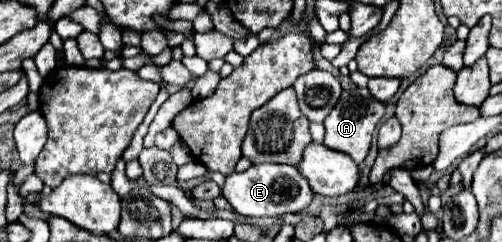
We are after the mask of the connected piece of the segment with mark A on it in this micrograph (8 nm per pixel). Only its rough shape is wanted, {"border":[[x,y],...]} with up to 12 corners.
{"border":[[368,89],[342,91],[324,145],[360,165],[384,105]]}

